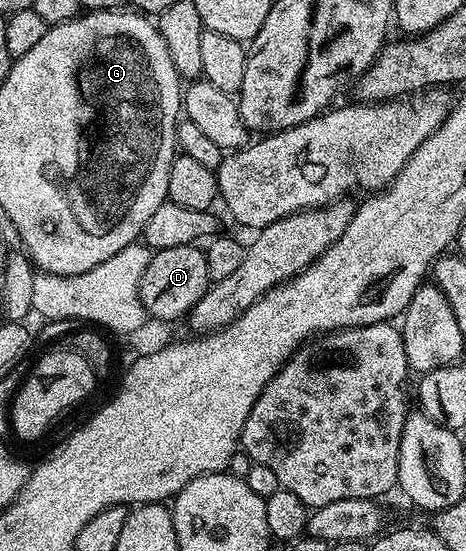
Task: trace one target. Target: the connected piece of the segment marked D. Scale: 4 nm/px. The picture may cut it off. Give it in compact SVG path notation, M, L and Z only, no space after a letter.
M199 245L170 247L152 254L149 265L145 265L145 273L139 282L139 300L144 312L163 323L171 323L188 314L195 302L203 298L209 286L205 269L204 248Z

